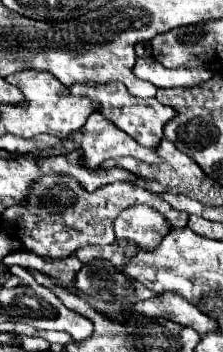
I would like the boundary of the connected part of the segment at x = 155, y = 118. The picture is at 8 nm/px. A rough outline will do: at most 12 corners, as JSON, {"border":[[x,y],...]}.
{"border":[[122,82],[70,84],[64,92],[98,102],[96,112],[140,146],[158,146],[174,116]]}

